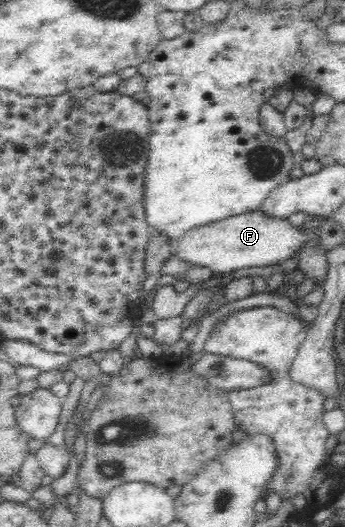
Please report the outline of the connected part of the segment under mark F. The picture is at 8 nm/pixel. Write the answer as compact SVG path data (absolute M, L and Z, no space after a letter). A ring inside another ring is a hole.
M261 210L226 217L191 229L172 244L172 253L192 266L210 267L215 273L230 273L245 267L263 267L287 260L305 243L312 243L302 228L294 227L287 218L271 217Z

